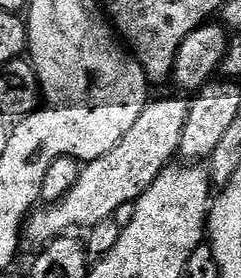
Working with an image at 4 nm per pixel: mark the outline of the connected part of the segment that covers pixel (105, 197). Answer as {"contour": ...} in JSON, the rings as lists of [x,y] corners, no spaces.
{"contour":[[[163,97],[160,101],[148,100],[147,106],[141,111],[141,119],[137,119],[137,123],[129,127],[129,132],[121,139],[121,143],[117,143],[113,151],[101,155],[101,159],[83,165],[81,179],[77,181],[77,187],[69,191],[69,195],[65,195],[57,202],[44,204],[32,212],[25,222],[26,240],[28,237],[29,240],[36,241],[39,247],[46,246],[68,231],[79,231],[75,229],[87,231],[97,223],[112,220],[117,207],[125,207],[138,201],[141,194],[161,175],[161,171],[176,160],[181,135],[185,131],[185,121],[189,119],[190,110],[190,104],[186,100],[183,102],[179,97]]]}

